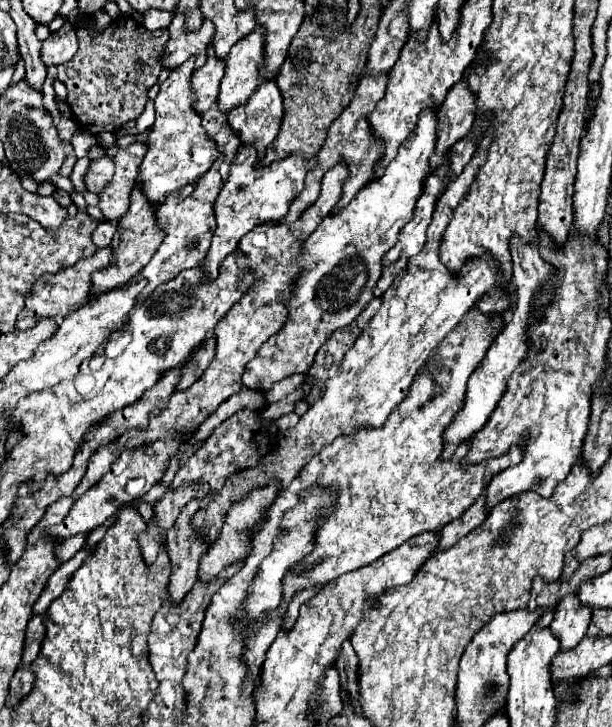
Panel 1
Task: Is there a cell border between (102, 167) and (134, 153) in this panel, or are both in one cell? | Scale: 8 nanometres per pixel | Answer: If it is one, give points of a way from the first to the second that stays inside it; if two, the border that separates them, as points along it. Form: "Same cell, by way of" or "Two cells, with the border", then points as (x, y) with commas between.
Two cells, with the border (97, 194), (101, 192), (101, 190), (105, 188), (105, 186), (112, 180), (114, 174), (114, 162), (112, 158)

